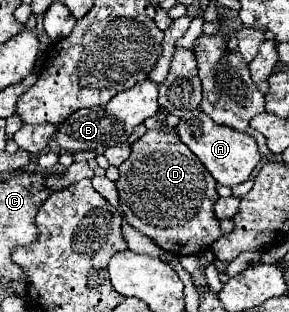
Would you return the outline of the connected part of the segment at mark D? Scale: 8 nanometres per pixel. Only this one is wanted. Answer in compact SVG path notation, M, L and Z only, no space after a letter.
M146 131L132 145L130 157L118 169L120 179L116 187L128 225L150 237L164 251L196 255L206 251L222 235L212 211L218 199L216 181L176 133Z

